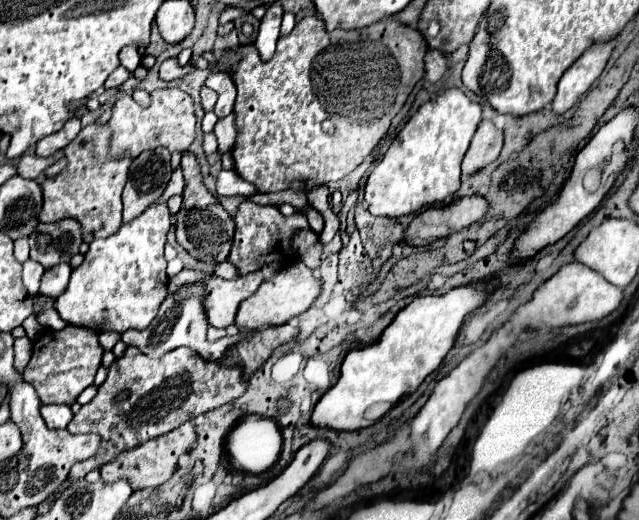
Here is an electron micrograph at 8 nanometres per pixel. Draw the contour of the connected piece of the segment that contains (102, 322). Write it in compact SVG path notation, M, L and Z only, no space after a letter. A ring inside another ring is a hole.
M153 204L135 220L123 224L117 234L93 240L83 264L71 272L65 292L55 298L57 314L73 326L89 326L97 332L147 328L167 296L169 278L163 246L169 226L171 212L167 204ZM133 294L141 294L141 300Z

